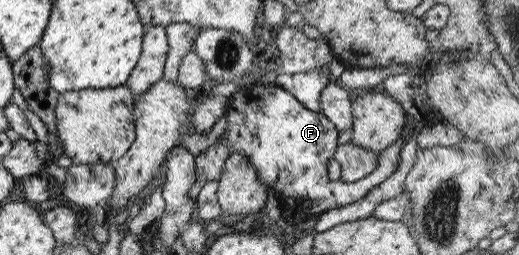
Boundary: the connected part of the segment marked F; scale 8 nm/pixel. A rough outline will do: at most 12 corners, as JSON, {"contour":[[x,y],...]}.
{"contour":[[282,87],[228,98],[229,154],[289,223],[359,200],[395,171],[401,135],[362,180],[330,181],[337,128]]}

